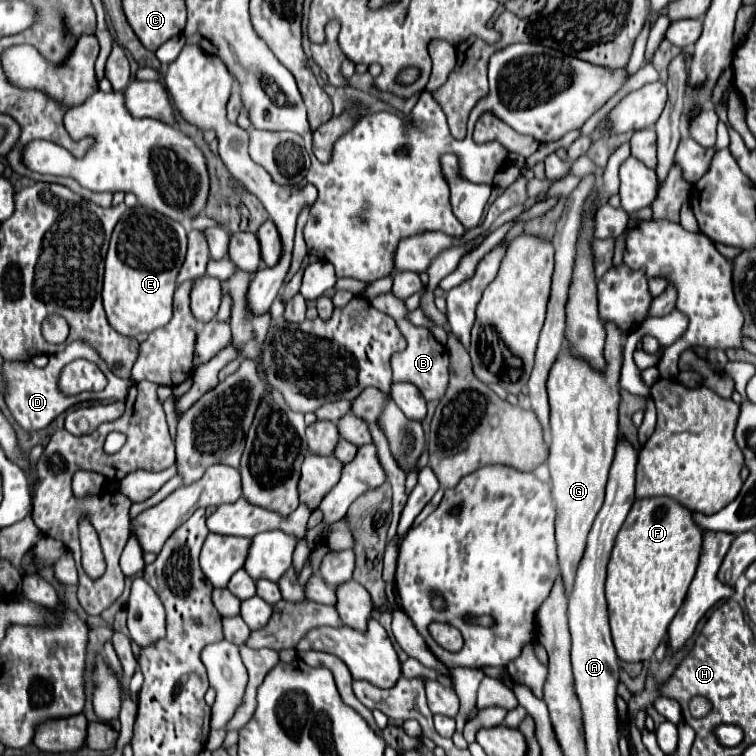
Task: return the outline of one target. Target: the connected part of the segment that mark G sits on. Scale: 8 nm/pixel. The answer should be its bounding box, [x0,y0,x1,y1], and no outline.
[548,324,622,592]

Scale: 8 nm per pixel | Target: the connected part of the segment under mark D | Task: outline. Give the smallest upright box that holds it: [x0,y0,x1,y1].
[4,340,132,432]

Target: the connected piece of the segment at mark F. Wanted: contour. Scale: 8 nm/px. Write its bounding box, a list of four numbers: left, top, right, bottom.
[606,498,704,662]

